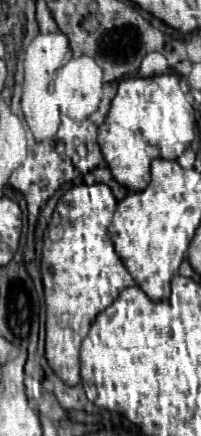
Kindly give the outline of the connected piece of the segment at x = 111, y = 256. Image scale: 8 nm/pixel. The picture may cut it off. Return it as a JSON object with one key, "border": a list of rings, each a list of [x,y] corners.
{"border":[[[94,183],[94,185],[76,185],[68,189],[54,215],[54,225],[62,227],[62,233],[52,235],[46,233],[44,239],[44,249],[40,261],[40,272],[44,281],[44,295],[46,295],[46,359],[52,367],[52,371],[66,383],[66,385],[76,385],[80,383],[80,343],[88,335],[88,329],[94,321],[94,317],[104,311],[122,289],[134,285],[132,275],[120,261],[120,257],[114,251],[112,239],[108,235],[108,227],[112,223],[112,218],[116,211],[116,197],[112,189],[104,183]]]}

